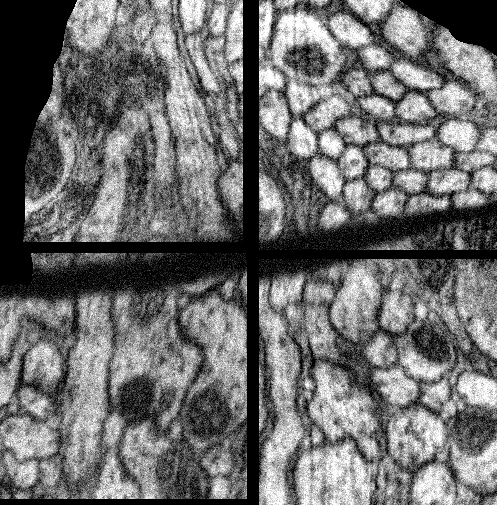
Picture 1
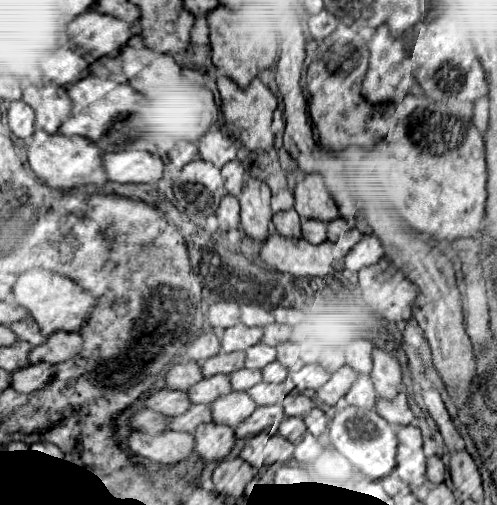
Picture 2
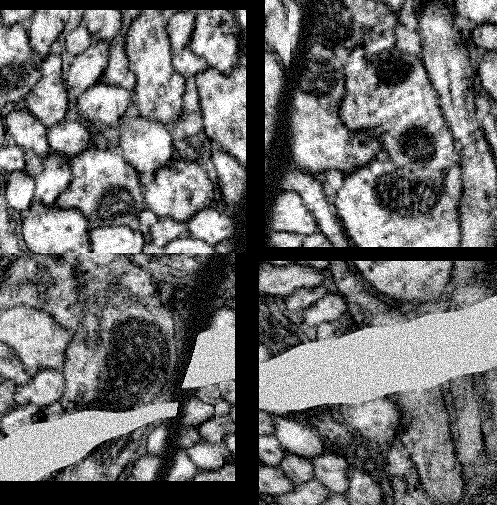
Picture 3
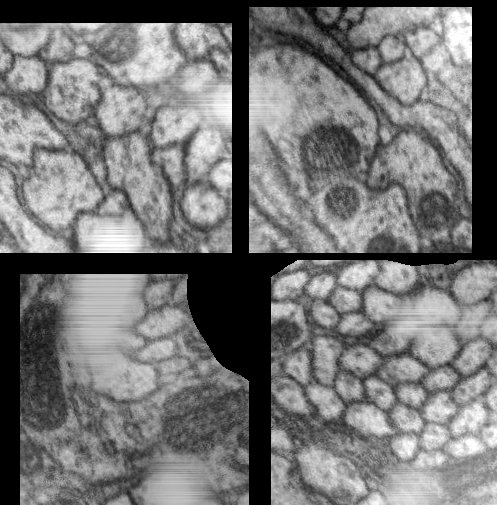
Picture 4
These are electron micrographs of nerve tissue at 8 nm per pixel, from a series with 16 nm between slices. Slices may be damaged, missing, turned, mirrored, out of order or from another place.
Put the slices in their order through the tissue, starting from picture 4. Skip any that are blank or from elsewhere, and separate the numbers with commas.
4, 3, 2, 1

